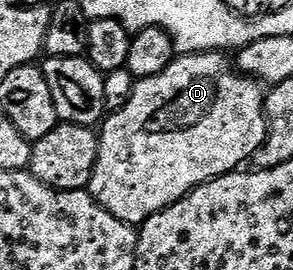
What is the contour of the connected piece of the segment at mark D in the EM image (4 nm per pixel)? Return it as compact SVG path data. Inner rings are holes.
M225 52L180 55L162 73L136 80L130 101L103 120L98 161L87 190L118 221L142 225L159 211L186 198L196 187L243 168L247 164L244 162L255 156L268 136L265 98L265 88L252 76L241 73Z

